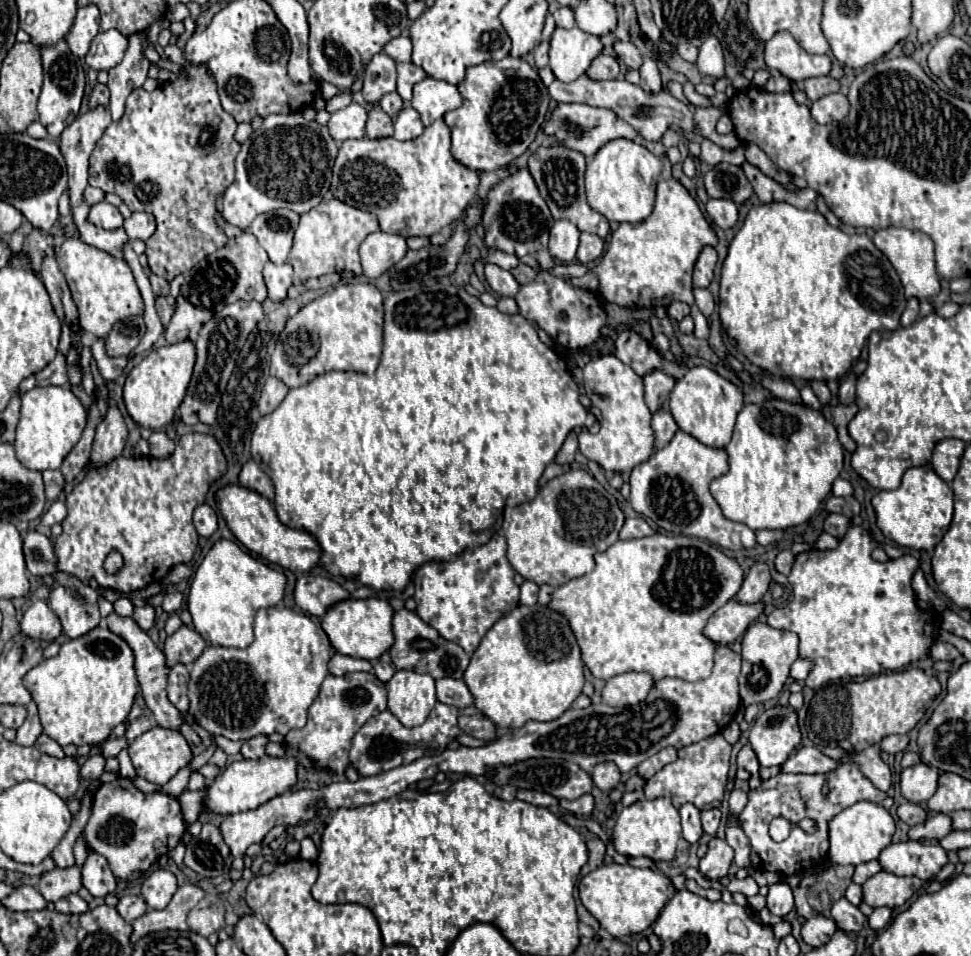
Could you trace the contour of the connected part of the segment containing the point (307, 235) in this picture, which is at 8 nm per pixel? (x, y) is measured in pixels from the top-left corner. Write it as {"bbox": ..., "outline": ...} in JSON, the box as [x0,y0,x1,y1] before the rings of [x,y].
{"bbox":[289,198,379,284],"outline":[[[331,198],[327,202],[321,202],[313,210],[305,212],[301,216],[299,228],[295,232],[293,248],[289,254],[289,264],[295,270],[295,284],[303,282],[307,278],[319,278],[327,272],[335,270],[351,270],[355,274],[361,274],[359,264],[359,246],[361,242],[371,234],[379,230],[379,220],[375,214],[347,206],[345,202],[339,202],[337,198]]]}

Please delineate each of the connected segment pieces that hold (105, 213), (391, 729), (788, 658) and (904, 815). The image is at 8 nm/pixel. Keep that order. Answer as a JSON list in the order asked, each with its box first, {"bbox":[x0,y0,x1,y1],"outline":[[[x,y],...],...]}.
[{"bbox":[89,202,123,230],"outline":[[[99,202],[95,206],[91,206],[91,214],[89,220],[95,226],[101,226],[105,230],[115,230],[123,226],[123,216],[119,214],[119,210],[115,206],[111,206],[109,202]]]},{"bbox":[349,702,459,776],"outline":[[[437,702],[421,726],[405,728],[389,710],[379,712],[371,720],[367,720],[361,726],[361,730],[355,734],[355,738],[351,742],[351,752],[349,752],[351,764],[359,770],[361,776],[375,776],[375,774],[387,772],[395,766],[411,764],[423,756],[441,754],[447,748],[447,744],[451,740],[455,740],[455,736],[459,734],[457,716],[459,716],[459,710],[455,706]]]},{"bbox":[739,622,797,706],"outline":[[[753,622],[741,644],[741,656],[743,656],[743,670],[739,676],[739,696],[743,706],[751,706],[751,704],[763,704],[771,698],[777,698],[779,692],[783,690],[787,678],[789,678],[789,670],[791,664],[797,660],[797,636],[793,632],[785,632],[785,630],[777,630],[771,628],[763,622]]]},{"bbox":[897,804,927,826],"outline":[[[903,804],[897,808],[897,816],[907,824],[907,826],[915,826],[919,822],[927,820],[927,810],[923,810],[919,804]]]}]

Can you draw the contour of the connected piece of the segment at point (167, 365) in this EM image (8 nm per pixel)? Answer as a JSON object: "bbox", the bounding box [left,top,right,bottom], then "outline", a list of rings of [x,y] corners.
{"bbox":[123,340,195,430],"outline":[[[191,340],[157,348],[149,356],[145,356],[139,364],[135,364],[123,386],[123,398],[131,418],[141,428],[149,430],[161,430],[163,426],[173,422],[173,416],[185,398],[193,366],[195,366],[195,344]]]}

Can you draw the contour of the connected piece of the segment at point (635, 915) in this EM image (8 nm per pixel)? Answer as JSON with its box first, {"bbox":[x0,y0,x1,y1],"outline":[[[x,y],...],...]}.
{"bbox":[579,864,675,938],"outline":[[[603,864],[597,870],[589,872],[579,882],[579,898],[583,906],[599,920],[611,936],[623,938],[629,934],[645,932],[657,920],[661,908],[675,894],[673,882],[651,868],[633,868],[623,864]]]}

